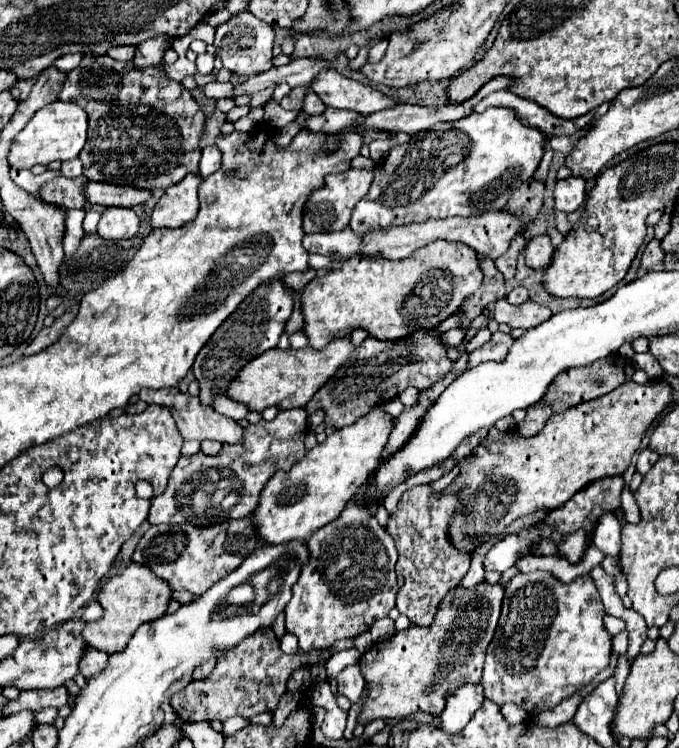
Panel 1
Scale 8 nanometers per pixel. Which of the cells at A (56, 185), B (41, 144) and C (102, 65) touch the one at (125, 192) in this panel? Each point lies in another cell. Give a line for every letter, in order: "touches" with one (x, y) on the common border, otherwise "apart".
A: touches (83, 192)
B: apart
C: touches (119, 184)

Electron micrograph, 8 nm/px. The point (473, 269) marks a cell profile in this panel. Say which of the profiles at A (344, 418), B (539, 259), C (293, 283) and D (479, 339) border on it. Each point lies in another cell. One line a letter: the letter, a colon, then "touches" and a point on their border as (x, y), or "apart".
A: touches (402, 337)
B: apart
C: touches (307, 283)
D: apart

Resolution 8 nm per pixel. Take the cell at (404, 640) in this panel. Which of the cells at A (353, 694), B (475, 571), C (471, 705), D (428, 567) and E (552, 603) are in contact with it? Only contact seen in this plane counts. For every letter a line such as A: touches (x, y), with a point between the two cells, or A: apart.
A: touches (361, 675)
B: touches (470, 586)
C: touches (452, 693)
D: touches (436, 611)
E: touches (492, 635)

